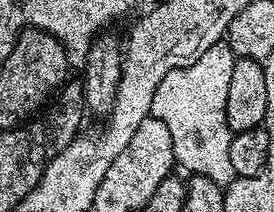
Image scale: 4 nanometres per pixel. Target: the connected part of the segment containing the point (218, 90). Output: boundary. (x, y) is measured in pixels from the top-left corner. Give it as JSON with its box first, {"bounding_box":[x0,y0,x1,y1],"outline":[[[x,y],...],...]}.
{"bounding_box":[151,43,236,187],"outline":[[[225,43],[209,49],[211,57],[201,55],[197,63],[175,69],[175,77],[165,75],[165,79],[161,79],[153,95],[151,116],[169,127],[175,160],[188,169],[188,174],[205,175],[205,179],[213,179],[213,183],[226,187],[236,178],[229,159],[233,134],[225,119],[225,95],[229,95],[229,75],[236,56]]]}

